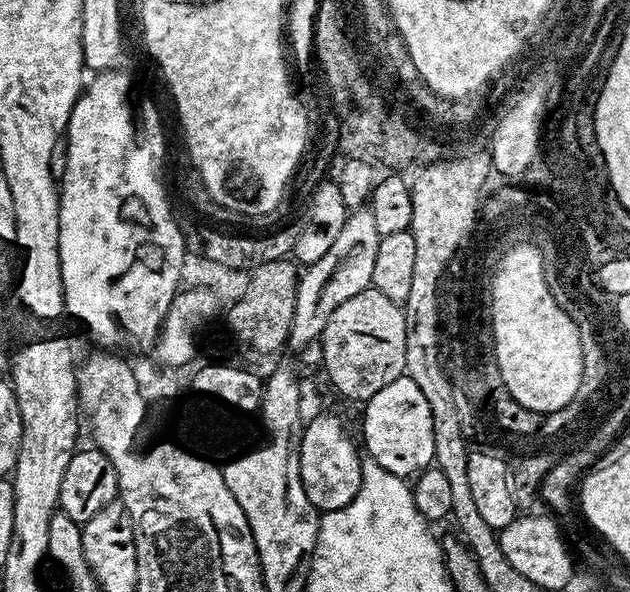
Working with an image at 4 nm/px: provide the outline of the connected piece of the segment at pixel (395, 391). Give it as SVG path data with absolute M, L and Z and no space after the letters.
M407 373L398 376L386 389L374 393L363 404L364 407L364 447L367 458L378 461L382 469L390 469L390 473L405 477L415 477L434 463L434 421L430 417L430 405L418 385Z

